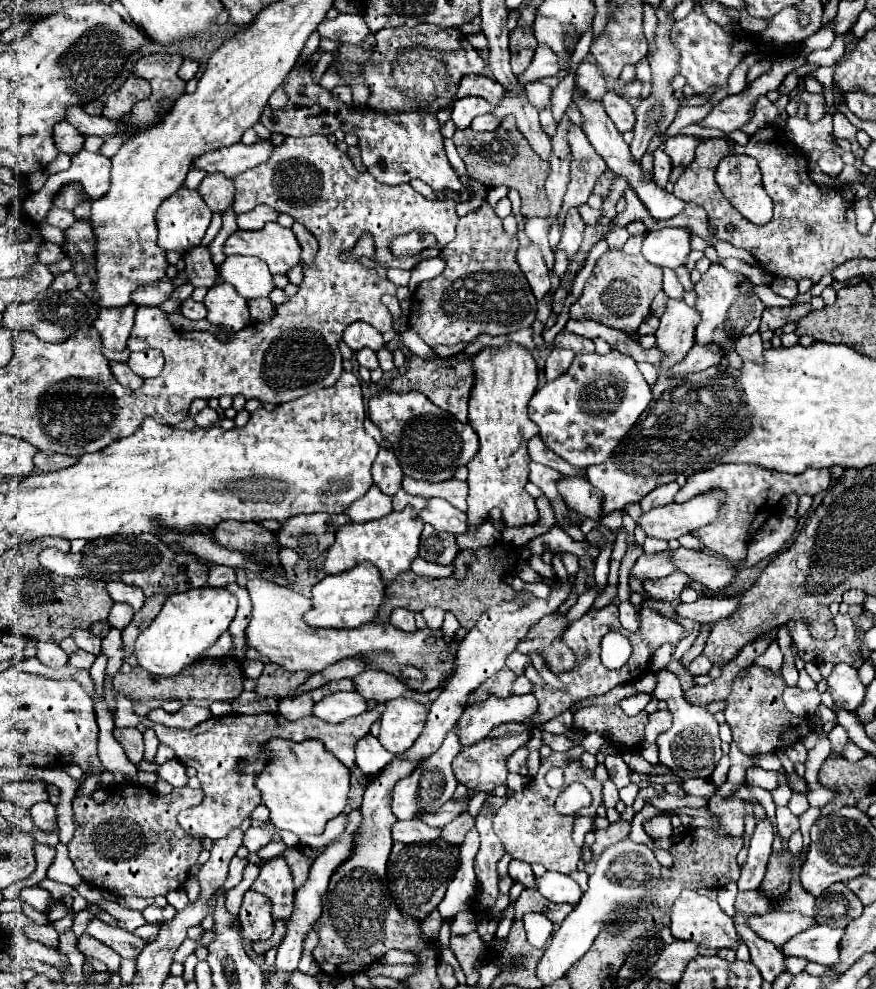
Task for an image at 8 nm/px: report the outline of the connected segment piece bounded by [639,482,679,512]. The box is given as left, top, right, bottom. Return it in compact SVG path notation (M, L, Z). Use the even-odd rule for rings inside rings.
M669 482L669 484L663 484L663 486L657 486L653 492L649 492L645 498L641 498L639 506L643 512L649 512L657 506L665 506L665 504L671 504L675 500L675 494L679 492L679 484L677 482Z

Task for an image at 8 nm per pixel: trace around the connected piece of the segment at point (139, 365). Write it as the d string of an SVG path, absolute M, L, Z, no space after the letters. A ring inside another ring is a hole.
M159 350L137 352L129 356L129 368L141 378L155 378L163 368L163 354Z

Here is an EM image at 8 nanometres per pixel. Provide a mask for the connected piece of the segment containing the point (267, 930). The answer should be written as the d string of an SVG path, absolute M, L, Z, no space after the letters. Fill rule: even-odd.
M247 890L243 896L239 920L243 928L243 936L247 940L265 940L273 934L273 918L271 918L271 900L265 894Z

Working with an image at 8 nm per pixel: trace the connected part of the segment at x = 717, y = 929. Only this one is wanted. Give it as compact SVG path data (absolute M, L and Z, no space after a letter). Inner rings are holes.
M683 890L681 896L675 900L671 910L671 934L677 940L693 940L705 948L735 948L739 944L739 934L733 926L731 916L727 916L717 900L711 900L705 894L699 894L695 890Z

